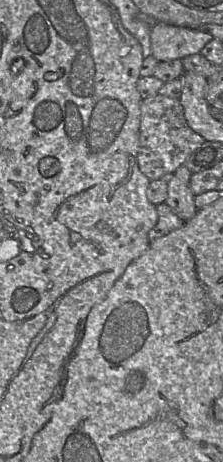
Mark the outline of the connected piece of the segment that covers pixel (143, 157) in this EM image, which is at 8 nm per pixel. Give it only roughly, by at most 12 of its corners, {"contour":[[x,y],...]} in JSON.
{"contour":[[179,99],[142,100],[137,162],[172,176],[204,142]]}

